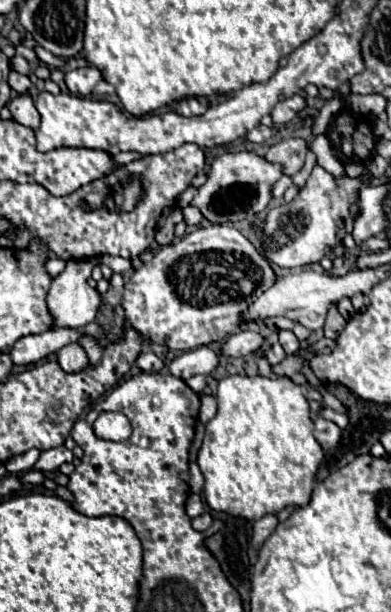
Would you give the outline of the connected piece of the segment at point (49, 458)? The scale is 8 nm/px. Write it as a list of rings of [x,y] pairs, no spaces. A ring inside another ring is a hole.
[[[58,446],[58,448],[50,448],[44,450],[38,458],[38,462],[32,466],[32,470],[40,470],[40,472],[52,472],[58,470],[64,462],[72,462],[74,456],[66,446]]]

